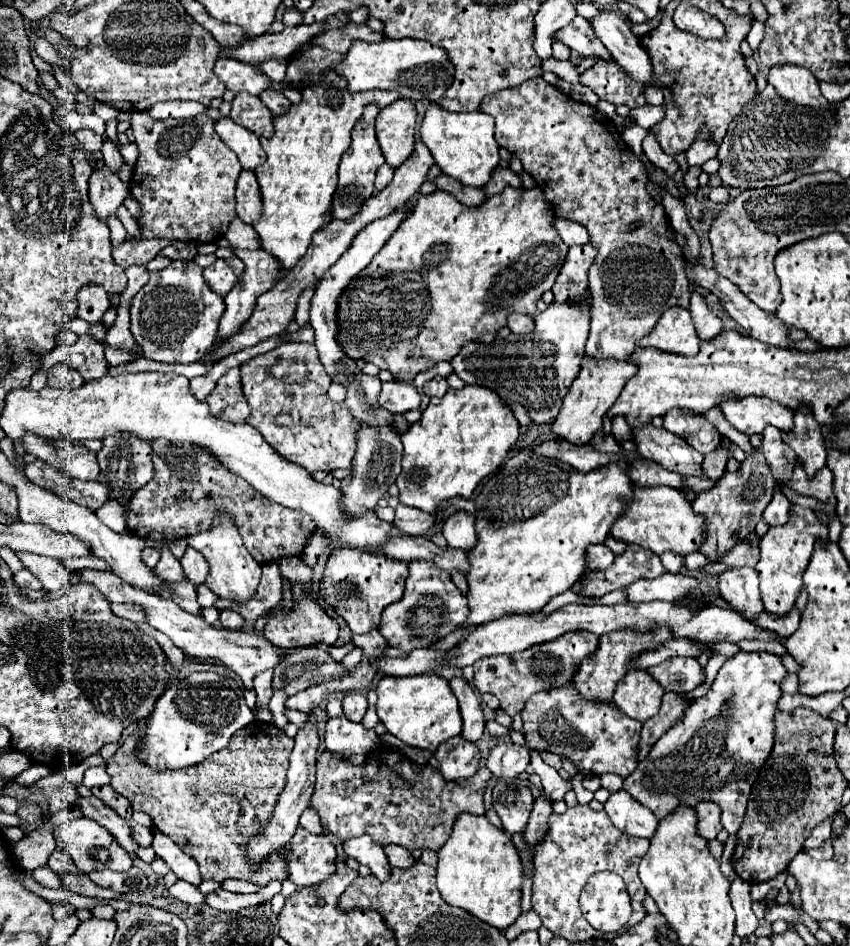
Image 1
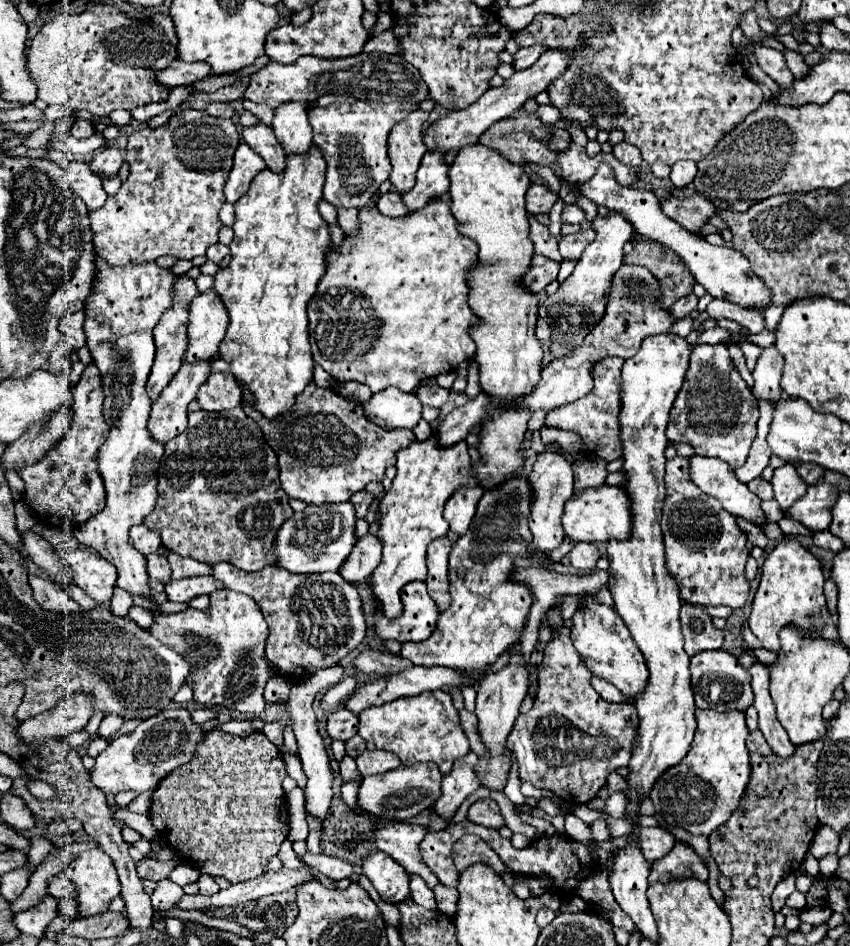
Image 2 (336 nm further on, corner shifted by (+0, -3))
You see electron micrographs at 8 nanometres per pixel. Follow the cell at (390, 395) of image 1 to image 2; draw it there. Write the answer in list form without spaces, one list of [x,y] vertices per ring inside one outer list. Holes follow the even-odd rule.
[[[384,388],[384,392],[372,394],[372,398],[364,404],[364,416],[382,428],[414,428],[420,420],[422,404],[416,394],[400,392],[398,388]]]

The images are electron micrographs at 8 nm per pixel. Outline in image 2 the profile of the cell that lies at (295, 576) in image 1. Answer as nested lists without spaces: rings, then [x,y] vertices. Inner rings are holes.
[[[220,562],[212,566],[212,576],[226,588],[248,594],[258,602],[270,628],[266,656],[292,678],[290,682],[308,678],[312,672],[316,672],[316,668],[338,664],[364,640],[366,624],[356,586],[346,582],[336,572],[292,574],[276,566],[262,568],[260,572],[240,572],[240,568]]]

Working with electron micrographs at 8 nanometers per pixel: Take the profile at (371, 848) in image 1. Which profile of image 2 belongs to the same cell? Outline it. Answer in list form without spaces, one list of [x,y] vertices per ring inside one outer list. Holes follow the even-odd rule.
[[[374,850],[364,856],[362,872],[374,884],[384,902],[398,904],[400,900],[410,898],[408,872],[404,872],[404,868],[400,868],[400,864],[382,850]]]

